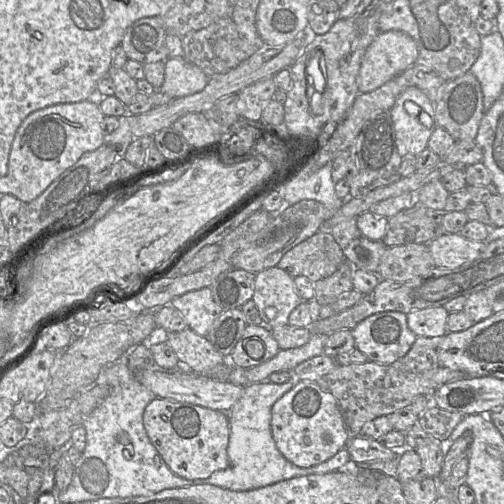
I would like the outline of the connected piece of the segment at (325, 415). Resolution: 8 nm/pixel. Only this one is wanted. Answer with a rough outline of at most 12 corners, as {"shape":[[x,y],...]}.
{"shape":[[300,380],[271,408],[279,452],[300,468],[346,446],[334,396]]}

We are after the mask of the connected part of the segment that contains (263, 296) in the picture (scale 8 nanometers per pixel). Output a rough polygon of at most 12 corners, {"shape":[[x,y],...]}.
{"shape":[[277,266],[255,275],[262,324],[288,324],[302,299]]}

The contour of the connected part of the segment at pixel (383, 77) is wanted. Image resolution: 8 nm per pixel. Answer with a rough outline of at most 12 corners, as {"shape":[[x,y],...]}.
{"shape":[[380,33],[362,58],[359,92],[371,92],[415,64],[416,42]]}

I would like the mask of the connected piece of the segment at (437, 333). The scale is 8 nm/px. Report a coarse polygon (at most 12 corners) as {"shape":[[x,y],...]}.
{"shape":[[443,306],[414,310],[407,324],[417,337],[442,337],[448,315]]}

